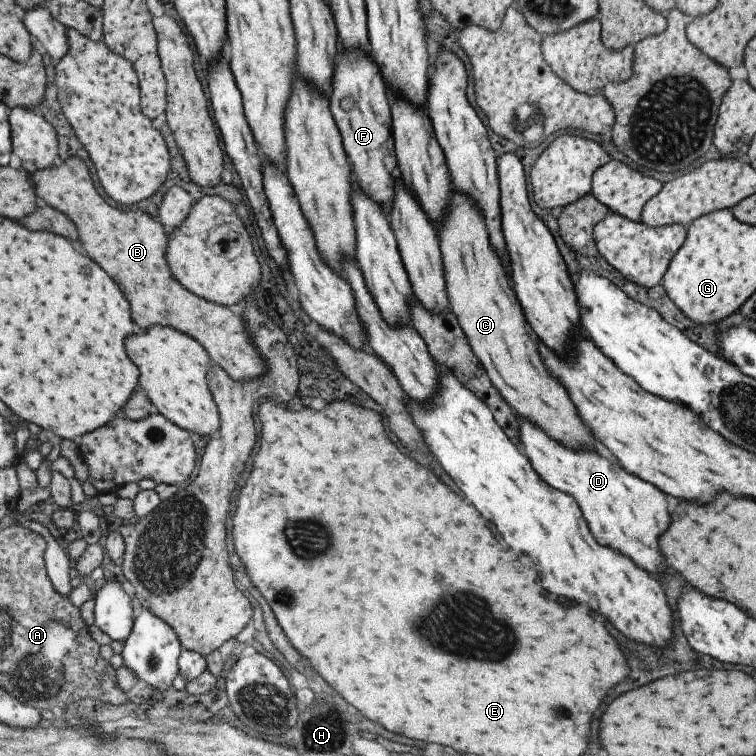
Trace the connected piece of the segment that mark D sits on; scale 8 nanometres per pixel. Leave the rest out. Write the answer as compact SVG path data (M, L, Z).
M520 417L518 442L521 452L525 452L529 464L545 484L571 494L577 500L587 528L597 544L613 548L615 552L627 556L633 564L637 564L637 568L649 574L667 572L667 568L661 566L663 556L659 552L657 540L661 532L669 528L669 514L665 510L665 496L657 488L627 474L617 464L597 456L595 452L563 448L537 428L537 425Z

